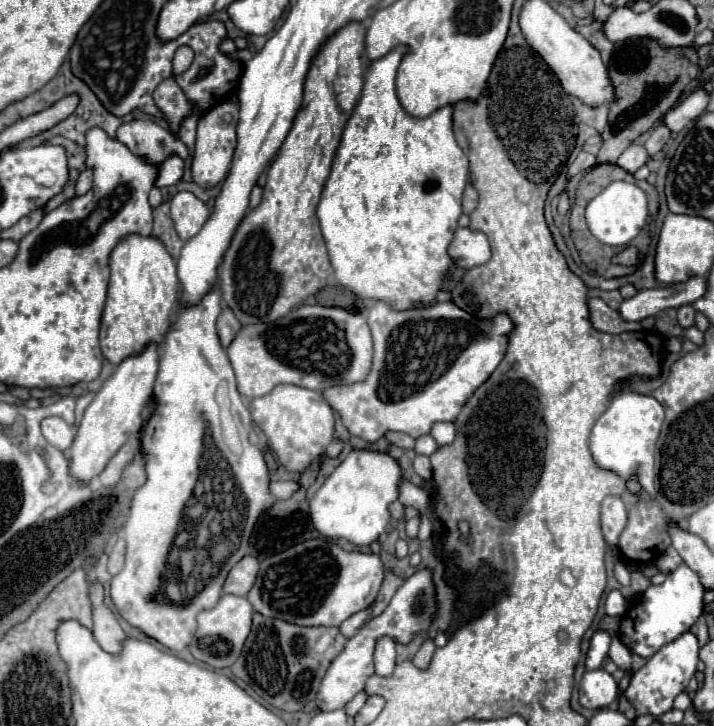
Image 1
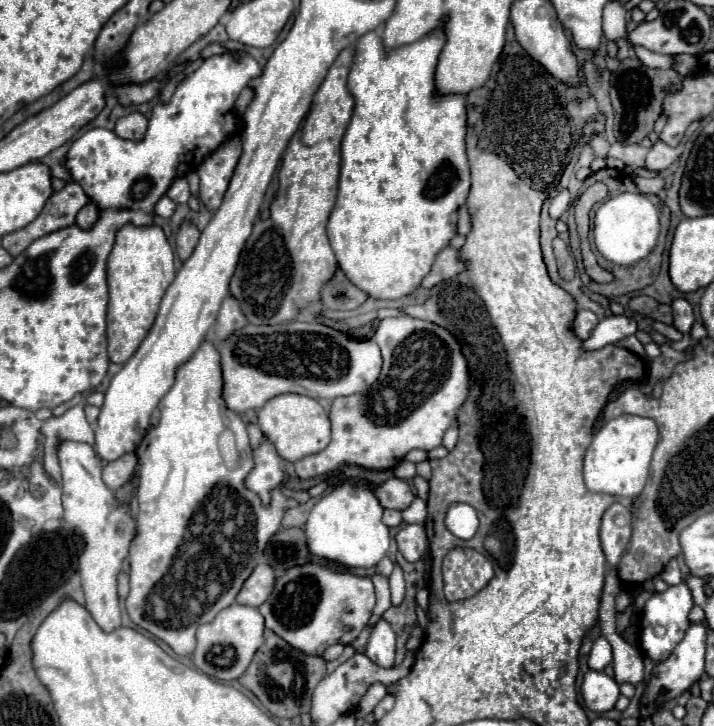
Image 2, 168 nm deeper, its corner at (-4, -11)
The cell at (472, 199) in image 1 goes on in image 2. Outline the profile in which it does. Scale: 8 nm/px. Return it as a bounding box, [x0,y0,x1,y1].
[458,206,472,236]

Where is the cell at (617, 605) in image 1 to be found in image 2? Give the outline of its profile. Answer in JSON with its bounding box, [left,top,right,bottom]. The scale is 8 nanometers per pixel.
[588,636,612,670]

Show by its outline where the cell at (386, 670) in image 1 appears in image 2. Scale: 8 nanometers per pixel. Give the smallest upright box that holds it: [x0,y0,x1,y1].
[364,620,396,668]

